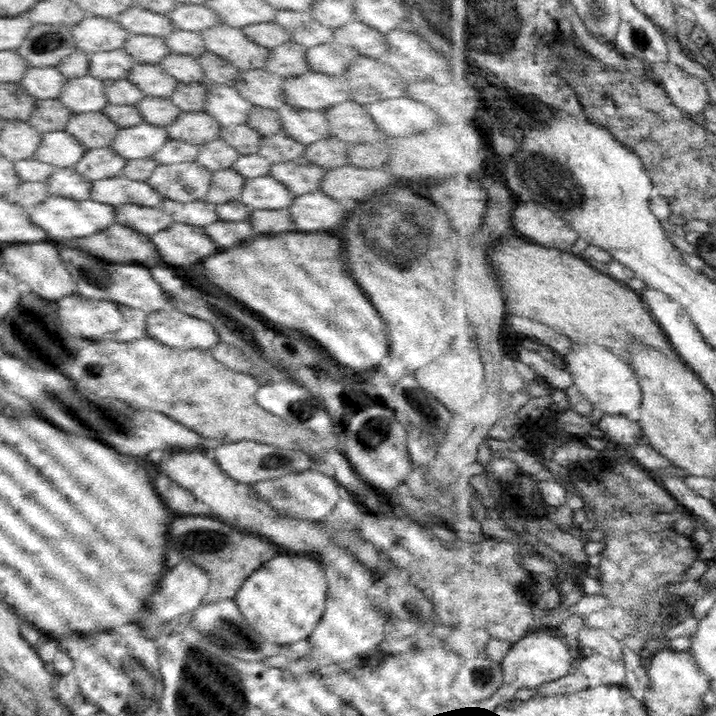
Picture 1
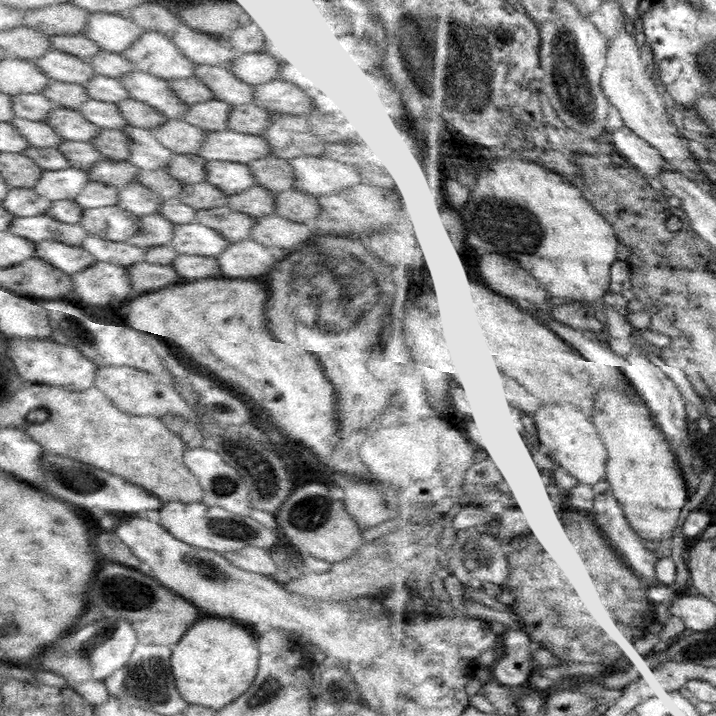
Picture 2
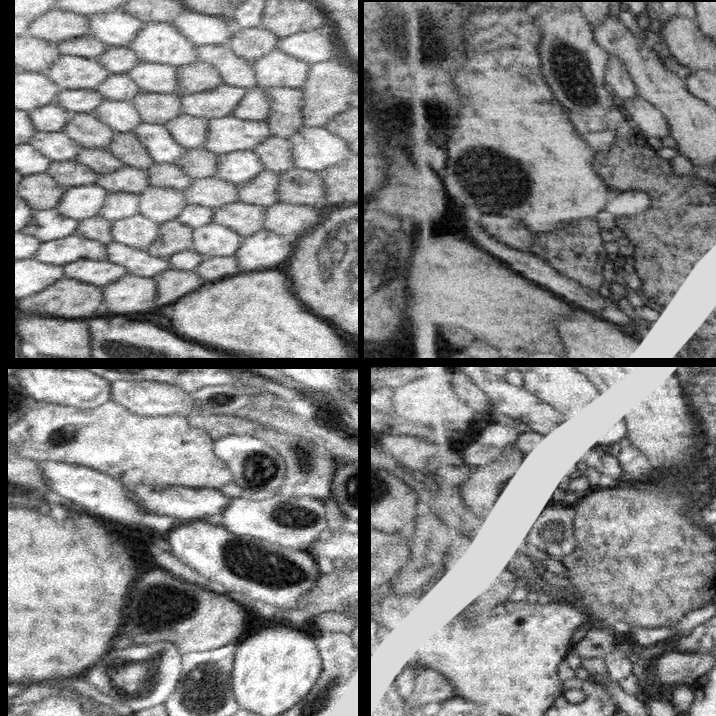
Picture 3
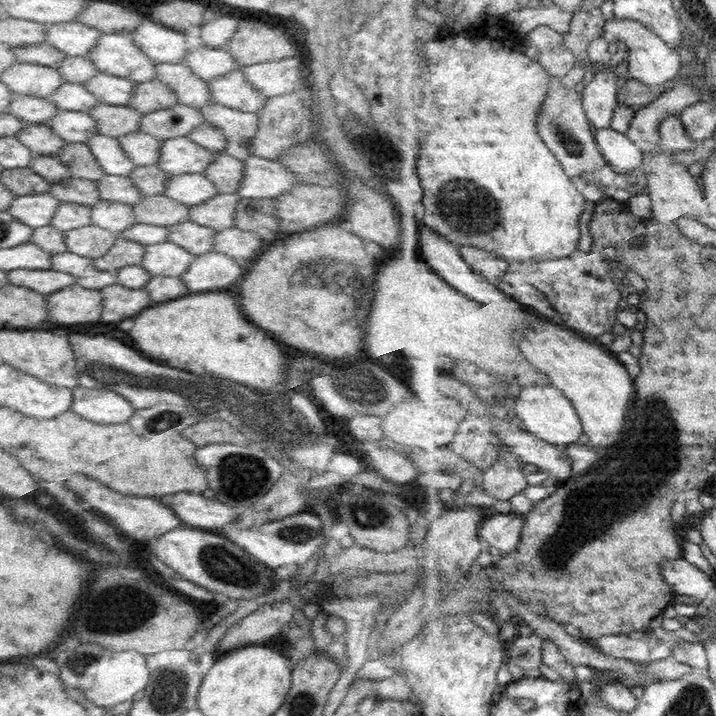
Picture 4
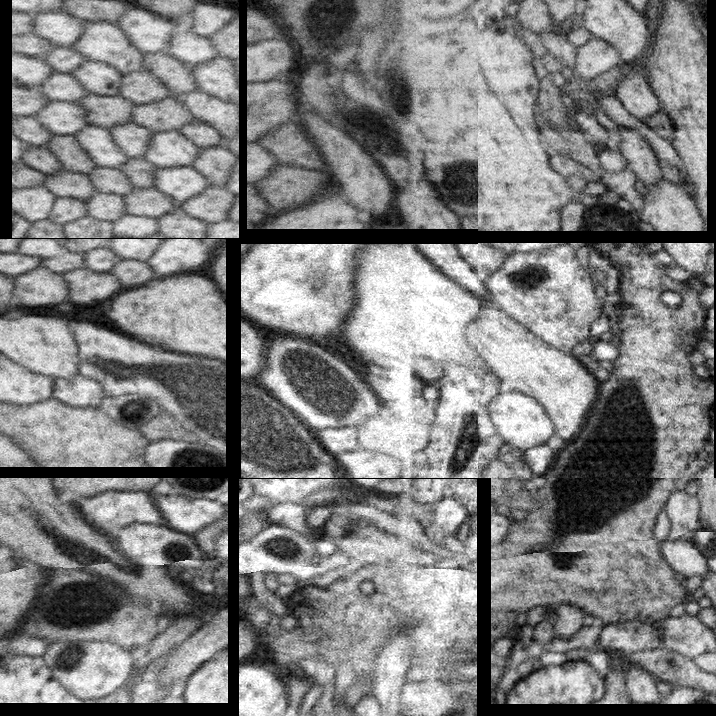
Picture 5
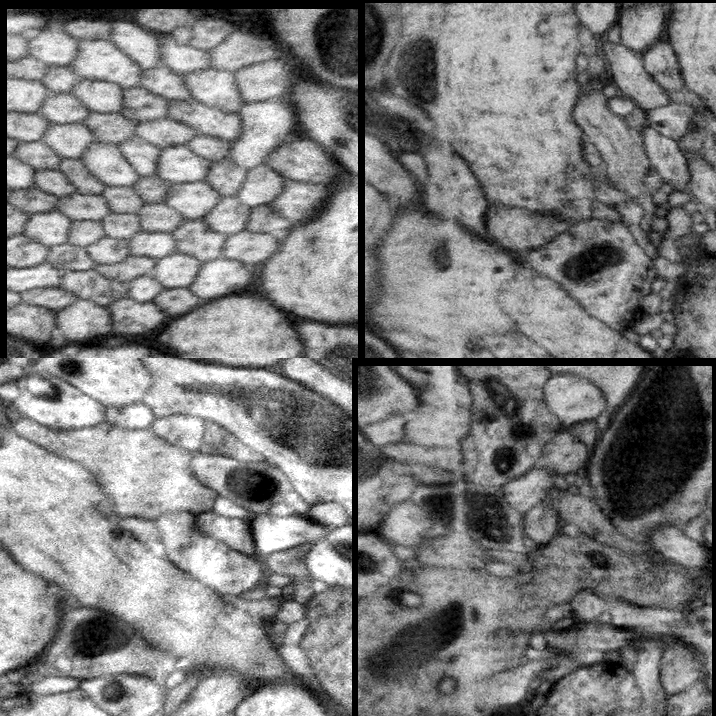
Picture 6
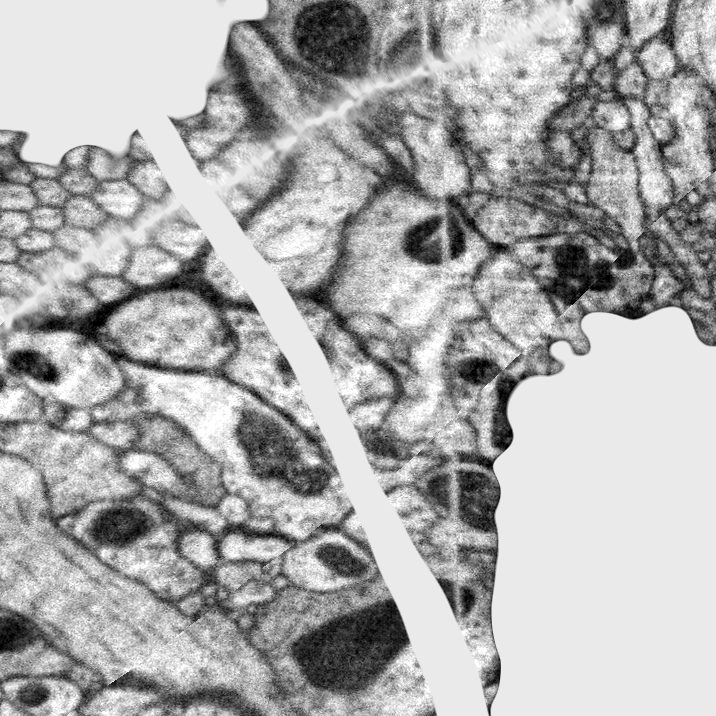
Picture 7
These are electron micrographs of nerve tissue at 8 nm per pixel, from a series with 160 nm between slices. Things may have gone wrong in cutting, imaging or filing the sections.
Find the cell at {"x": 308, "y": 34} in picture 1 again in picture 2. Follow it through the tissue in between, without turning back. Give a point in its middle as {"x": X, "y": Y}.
{"x": 219, "y": 81}

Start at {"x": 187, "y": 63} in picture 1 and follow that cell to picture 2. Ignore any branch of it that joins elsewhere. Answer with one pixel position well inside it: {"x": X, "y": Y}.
{"x": 104, "y": 116}

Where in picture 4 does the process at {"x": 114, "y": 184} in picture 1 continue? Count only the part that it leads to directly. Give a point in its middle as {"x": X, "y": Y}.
{"x": 25, "y": 256}

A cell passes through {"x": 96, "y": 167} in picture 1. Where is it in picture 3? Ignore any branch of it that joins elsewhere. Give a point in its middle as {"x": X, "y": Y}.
{"x": 47, "y": 225}

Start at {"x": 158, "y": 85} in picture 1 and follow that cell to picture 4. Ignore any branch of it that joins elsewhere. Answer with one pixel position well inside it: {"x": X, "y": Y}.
{"x": 39, "y": 139}

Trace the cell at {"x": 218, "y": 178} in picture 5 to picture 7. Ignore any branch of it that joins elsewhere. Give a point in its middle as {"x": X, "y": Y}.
{"x": 150, "y": 178}

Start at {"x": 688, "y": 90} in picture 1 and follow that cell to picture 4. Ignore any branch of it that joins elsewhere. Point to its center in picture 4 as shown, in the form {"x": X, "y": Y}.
{"x": 601, "y": 97}

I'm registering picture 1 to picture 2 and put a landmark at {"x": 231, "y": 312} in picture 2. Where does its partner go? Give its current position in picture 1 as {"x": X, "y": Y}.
{"x": 293, "y": 261}

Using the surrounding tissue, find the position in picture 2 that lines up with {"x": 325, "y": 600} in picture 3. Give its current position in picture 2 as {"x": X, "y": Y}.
{"x": 270, "y": 613}

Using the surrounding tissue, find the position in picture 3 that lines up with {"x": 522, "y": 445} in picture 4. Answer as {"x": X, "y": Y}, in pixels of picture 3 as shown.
{"x": 536, "y": 416}

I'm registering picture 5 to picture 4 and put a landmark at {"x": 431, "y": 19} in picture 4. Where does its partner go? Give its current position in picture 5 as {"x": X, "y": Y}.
{"x": 438, "y": 5}

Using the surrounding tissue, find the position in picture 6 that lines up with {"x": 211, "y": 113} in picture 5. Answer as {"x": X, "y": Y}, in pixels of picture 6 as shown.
{"x": 238, "y": 128}

